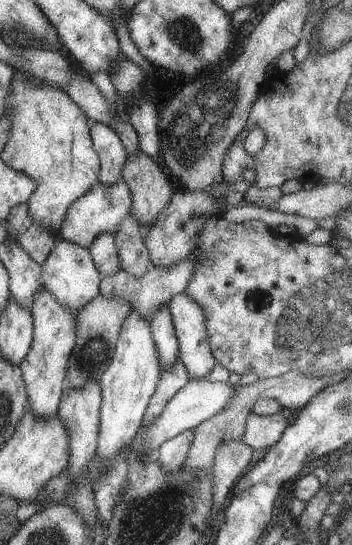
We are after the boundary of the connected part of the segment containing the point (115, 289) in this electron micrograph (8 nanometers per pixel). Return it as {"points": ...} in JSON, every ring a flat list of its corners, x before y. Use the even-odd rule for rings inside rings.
{"points":[[190,253,184,259,180,259,178,263,170,265,170,267,156,267,151,266,142,277,132,277,128,273,124,273,122,269,110,277,104,277,101,280,101,293,104,295,114,295,114,297,122,297,124,301,130,303,131,311,136,311,142,319,150,321,150,317,164,307,171,300,172,297,187,287,187,283,192,279,192,269,194,269,196,257],[122,279,126,279,122,283]]}

